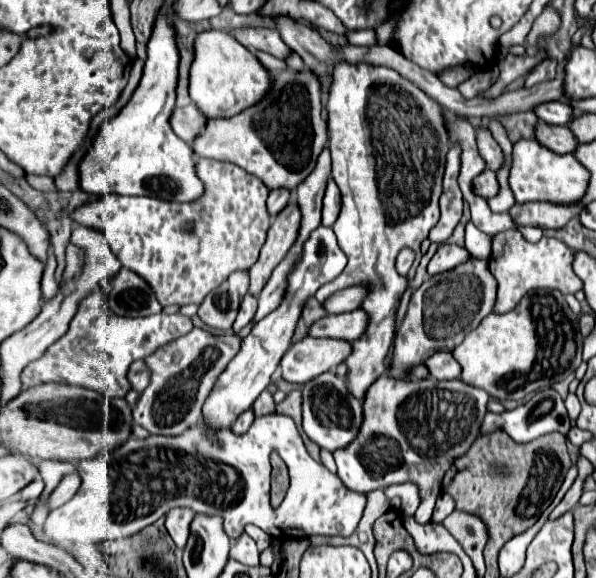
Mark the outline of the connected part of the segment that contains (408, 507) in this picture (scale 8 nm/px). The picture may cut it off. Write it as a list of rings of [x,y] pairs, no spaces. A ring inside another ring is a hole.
[[[394,484],[394,486],[388,486],[384,490],[386,496],[400,496],[401,510],[404,512],[410,512],[414,514],[418,504],[420,504],[420,496],[418,496],[418,490],[414,484]]]

